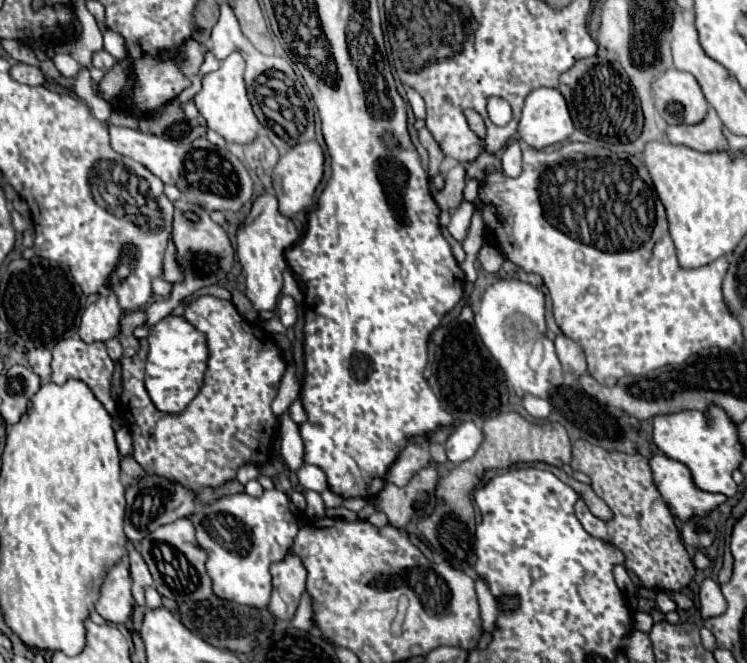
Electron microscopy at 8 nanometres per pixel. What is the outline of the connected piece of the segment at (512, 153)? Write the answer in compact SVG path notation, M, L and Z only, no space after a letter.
M510 140L506 144L506 148L502 150L500 154L500 160L502 160L502 170L506 176L518 176L522 166L522 150L520 150L520 142L518 140Z

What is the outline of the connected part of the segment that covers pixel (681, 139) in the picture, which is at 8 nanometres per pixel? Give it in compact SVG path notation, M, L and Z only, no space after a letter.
M710 108L708 116L700 124L668 126L668 138L672 144L680 144L696 152L730 152L728 140L722 134L722 120L714 108Z

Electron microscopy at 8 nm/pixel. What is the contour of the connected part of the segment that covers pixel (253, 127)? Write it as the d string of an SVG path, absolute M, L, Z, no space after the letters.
M232 52L220 68L202 80L202 90L194 96L194 102L200 114L206 118L206 126L216 130L226 142L234 144L252 144L260 132L260 122L252 112L250 100L244 86L244 60L238 52Z

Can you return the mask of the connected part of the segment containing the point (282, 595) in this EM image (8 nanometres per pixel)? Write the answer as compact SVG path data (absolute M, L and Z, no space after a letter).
M290 552L286 556L284 562L278 562L270 568L272 572L272 598L270 598L270 606L268 610L272 612L272 616L276 616L278 620L292 620L294 612L298 608L300 596L306 590L306 568L302 566L300 558Z

